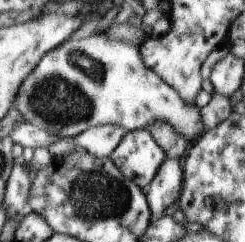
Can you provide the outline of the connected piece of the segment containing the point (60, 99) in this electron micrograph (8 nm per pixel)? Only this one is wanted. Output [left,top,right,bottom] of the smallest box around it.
[17,29,206,145]

